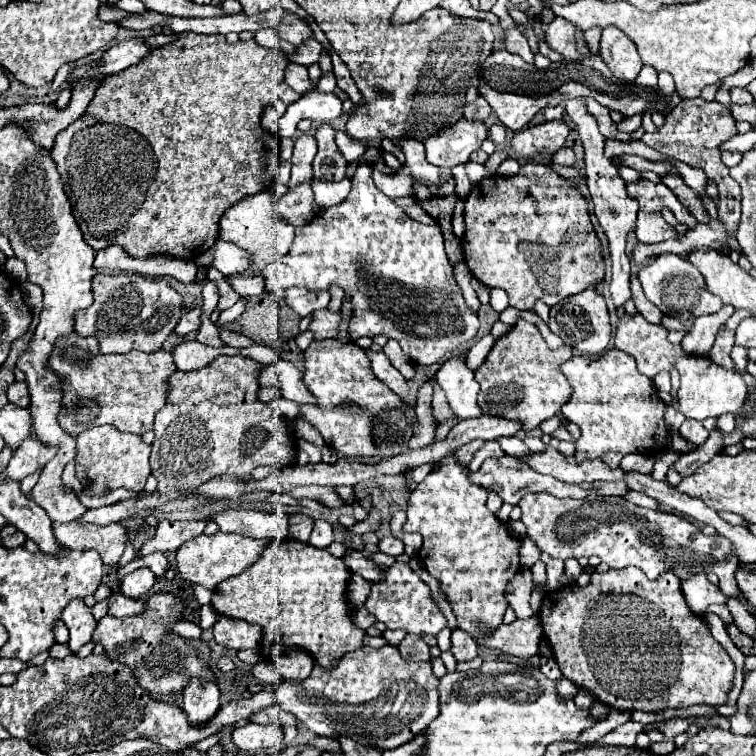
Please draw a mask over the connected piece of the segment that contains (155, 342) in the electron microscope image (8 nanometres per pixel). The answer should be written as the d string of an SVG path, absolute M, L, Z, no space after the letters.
M116 273L116 275L94 275L92 279L94 303L76 315L74 331L82 337L96 337L100 343L100 353L128 353L132 349L138 351L158 351L168 335L174 331L176 323L180 321L182 311L182 297L162 279L150 279L144 275L134 273Z

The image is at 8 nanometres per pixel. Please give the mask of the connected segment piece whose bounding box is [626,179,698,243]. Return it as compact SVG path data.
M640 179L634 183L626 183L626 191L639 203L638 221L636 221L636 239L640 243L658 243L678 235L678 231L668 225L662 217L664 207L672 207L676 221L684 223L686 227L696 227L696 217L690 213L688 207L668 189L664 183L652 183L648 179Z

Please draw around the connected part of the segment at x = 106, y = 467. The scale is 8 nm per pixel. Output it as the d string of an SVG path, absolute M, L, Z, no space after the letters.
M100 425L82 431L78 437L78 457L76 457L76 477L84 485L86 493L100 495L116 487L126 487L132 491L142 491L146 477L150 475L150 445L134 433L118 431L114 425Z

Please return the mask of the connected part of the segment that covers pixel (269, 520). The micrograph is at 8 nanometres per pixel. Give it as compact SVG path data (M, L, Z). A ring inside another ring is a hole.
M228 509L212 517L220 531L238 533L252 539L286 539L288 537L288 519L286 513L262 513L262 511L244 511L244 509Z

